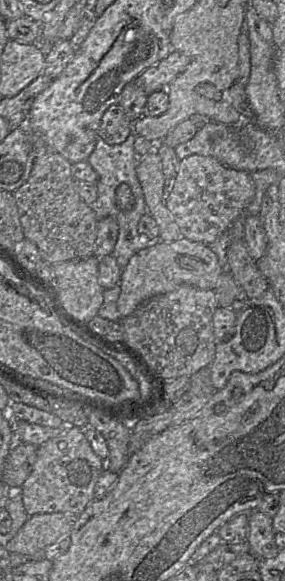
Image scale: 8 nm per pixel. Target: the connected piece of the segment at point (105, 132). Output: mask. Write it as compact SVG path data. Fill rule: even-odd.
M113 104L104 112L97 135L108 144L119 145L133 132L133 123L120 105Z

